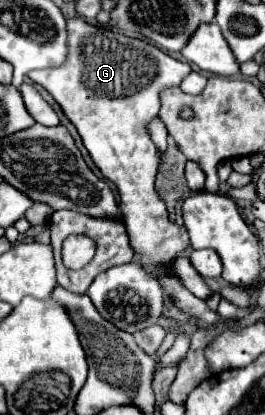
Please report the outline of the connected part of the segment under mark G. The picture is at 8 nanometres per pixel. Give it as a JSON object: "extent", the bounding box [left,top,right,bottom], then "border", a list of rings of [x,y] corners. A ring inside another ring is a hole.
{"extent":[28,17,220,327],"border":[[[70,17],[66,21],[66,31],[66,61],[60,67],[36,69],[28,73],[28,77],[54,97],[64,115],[80,133],[84,147],[100,173],[116,185],[124,225],[130,235],[130,245],[140,257],[140,265],[160,277],[160,283],[170,293],[174,303],[186,315],[194,315],[198,327],[208,327],[220,321],[220,317],[208,309],[204,299],[188,293],[188,289],[184,289],[184,285],[180,285],[180,281],[176,281],[176,277],[168,271],[172,257],[180,255],[188,247],[188,231],[168,219],[166,205],[154,189],[154,177],[162,159],[150,139],[148,123],[160,111],[160,89],[178,87],[192,73],[190,63],[178,61],[140,39],[88,25],[80,17]]]}

